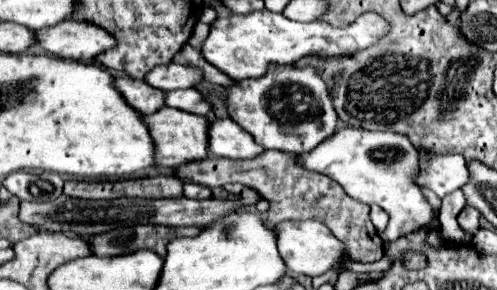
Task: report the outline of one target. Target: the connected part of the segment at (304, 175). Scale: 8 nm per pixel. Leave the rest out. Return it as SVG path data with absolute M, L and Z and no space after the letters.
M266 150L264 156L256 156L256 160L230 160L214 156L196 160L192 164L186 164L184 168L176 168L176 174L208 188L240 182L242 186L256 190L270 204L266 212L266 224L270 228L284 220L320 220L334 232L334 236L348 244L348 254L358 262L376 262L386 254L384 242L368 218L368 204L352 200L340 188L340 184L330 180L328 176L304 168L298 162L298 154Z

